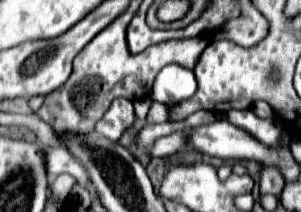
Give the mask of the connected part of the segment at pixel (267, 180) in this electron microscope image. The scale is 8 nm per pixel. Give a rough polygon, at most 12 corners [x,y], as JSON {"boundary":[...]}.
{"boundary":[[263,168],[261,194],[279,196],[283,176],[277,170]]}

